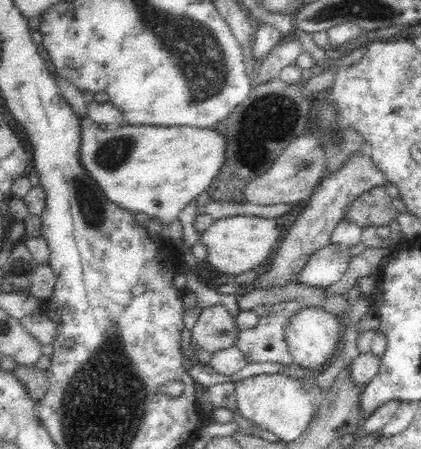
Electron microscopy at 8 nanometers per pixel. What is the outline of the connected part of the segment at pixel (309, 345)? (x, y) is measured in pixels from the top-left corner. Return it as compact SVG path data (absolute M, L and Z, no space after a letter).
M302 306L289 318L284 328L284 335L286 335L286 344L288 344L293 364L300 366L303 370L310 370L312 373L321 373L328 367L334 356L337 356L341 348L343 331L339 320L328 309L320 306Z

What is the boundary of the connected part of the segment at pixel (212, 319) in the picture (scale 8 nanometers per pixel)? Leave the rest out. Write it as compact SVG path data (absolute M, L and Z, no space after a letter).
M222 303L202 310L192 328L193 343L210 354L234 346L238 336L235 320Z

